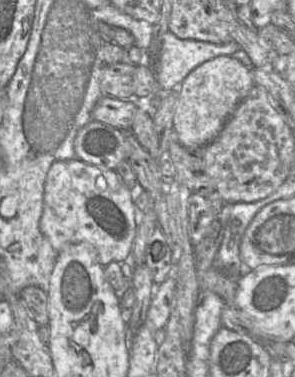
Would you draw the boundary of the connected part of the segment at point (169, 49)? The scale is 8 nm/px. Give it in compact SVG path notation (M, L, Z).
M168 30L162 35L154 65L158 86L167 95L202 63L217 56L231 56L240 48L234 41L216 44L194 39L180 39Z

